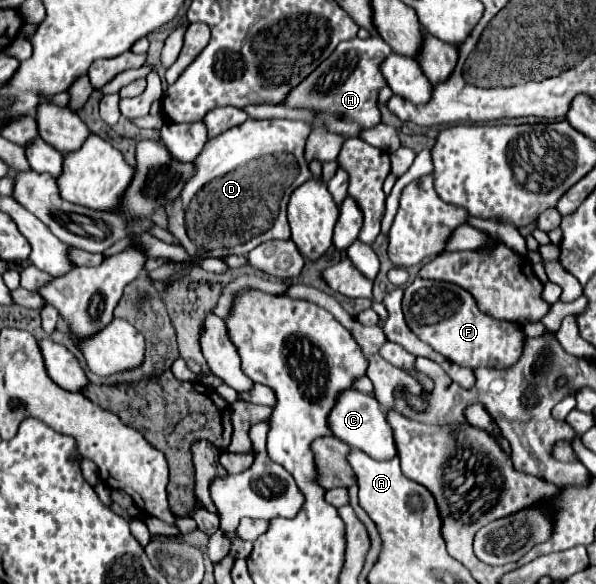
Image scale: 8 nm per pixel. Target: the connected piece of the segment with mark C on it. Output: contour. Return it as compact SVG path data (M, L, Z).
M347 389L339 395L337 405L329 415L329 425L333 435L345 441L349 447L361 449L363 453L367 453L377 461L387 461L391 457L397 457L397 445L393 439L393 429L385 417L387 415L375 397L369 397L357 389Z

